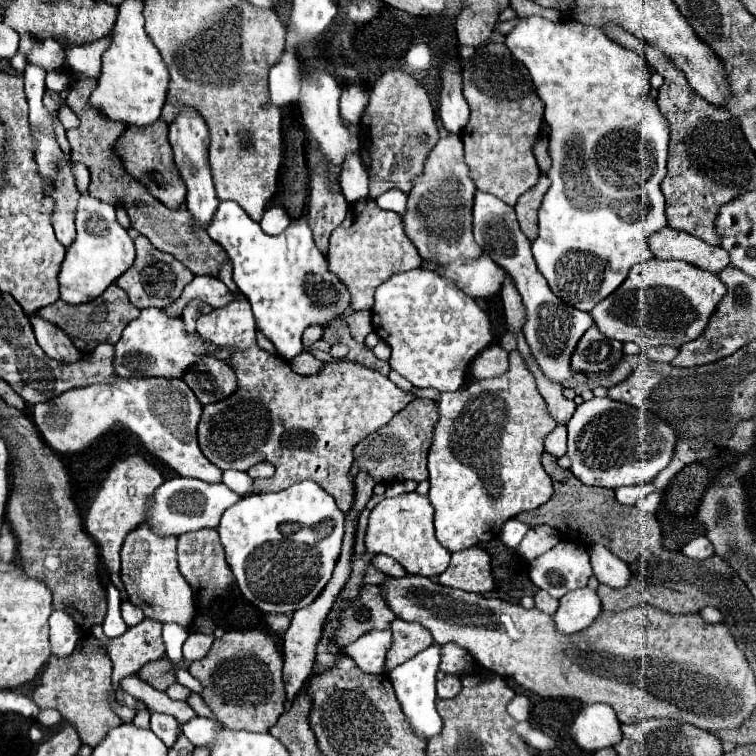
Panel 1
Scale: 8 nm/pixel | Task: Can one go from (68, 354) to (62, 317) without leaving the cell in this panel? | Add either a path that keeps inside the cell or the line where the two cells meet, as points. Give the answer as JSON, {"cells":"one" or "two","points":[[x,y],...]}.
{"cells":"two","points":[[38,312],[44,320],[50,321],[50,324],[63,329],[69,336],[69,339],[75,344],[75,347],[84,356]]}

